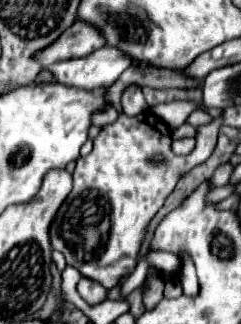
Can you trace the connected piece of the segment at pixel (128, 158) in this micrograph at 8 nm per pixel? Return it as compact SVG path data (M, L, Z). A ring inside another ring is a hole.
M142 112L134 118L120 114L116 122L104 126L100 134L94 138L92 152L76 162L74 170L74 188L70 196L64 200L62 208L58 210L58 216L54 218L54 224L50 226L50 240L54 250L60 250L66 256L66 262L80 270L82 276L102 282L104 288L114 288L118 280L132 272L136 266L138 248L144 238L144 230L152 216L162 208L164 200L174 190L178 178L192 170L196 164L202 164L214 150L216 138L218 138L220 122L212 120L204 126L198 126L196 132L196 148L188 156L174 156L170 150L170 128L160 122L152 112ZM162 156L160 162L154 158Z

